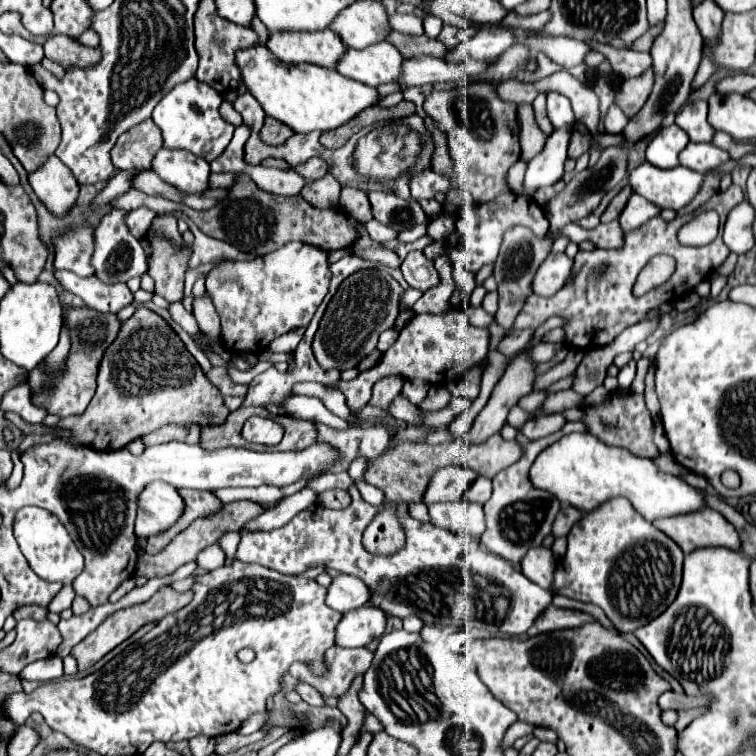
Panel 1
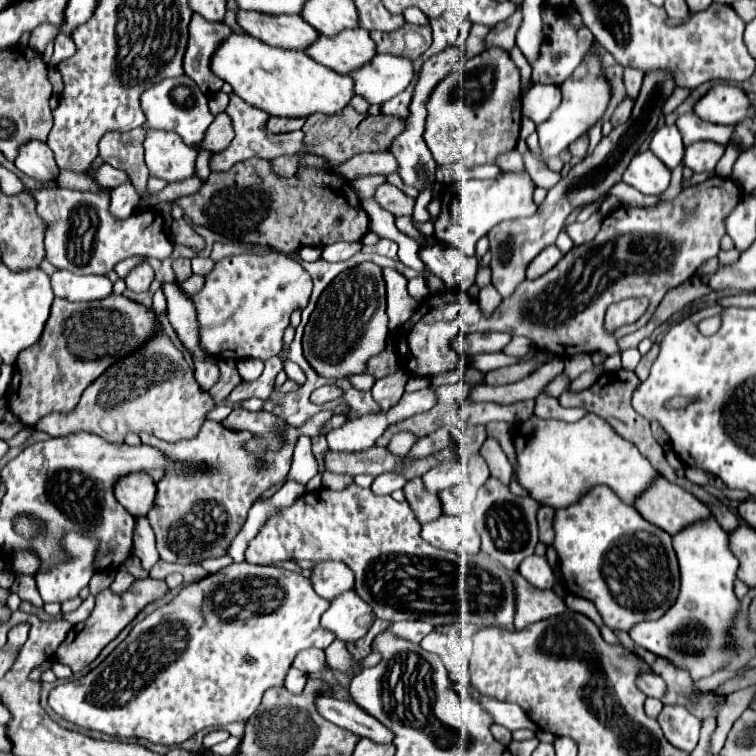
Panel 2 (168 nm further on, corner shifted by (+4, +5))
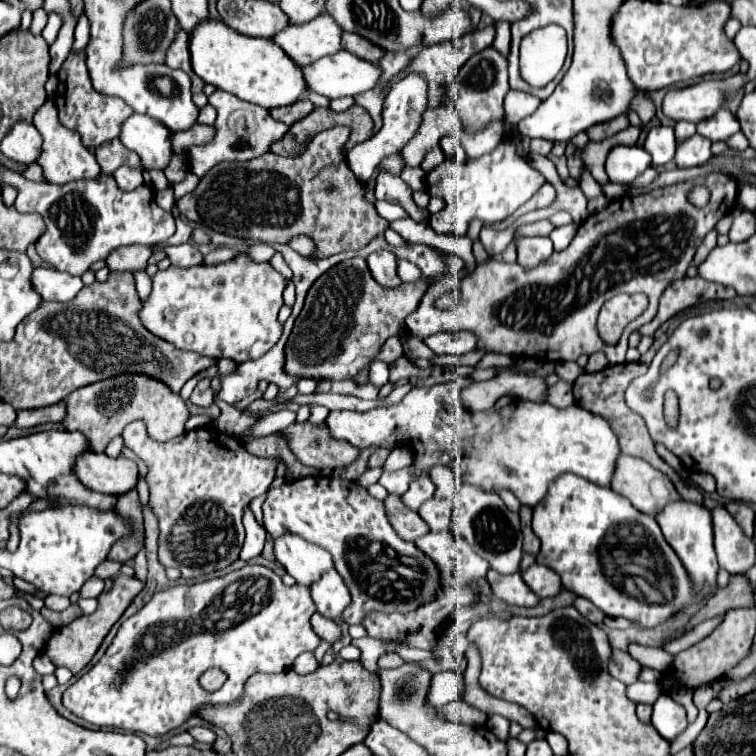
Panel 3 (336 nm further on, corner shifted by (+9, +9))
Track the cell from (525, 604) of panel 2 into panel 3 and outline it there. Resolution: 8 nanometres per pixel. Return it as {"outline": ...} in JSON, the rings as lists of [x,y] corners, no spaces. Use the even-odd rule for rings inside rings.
{"outline":[[[494,569],[488,571],[488,583],[492,585],[492,599],[502,599],[508,605],[534,607],[540,599],[530,591],[530,587],[522,581],[520,573],[502,575]]]}

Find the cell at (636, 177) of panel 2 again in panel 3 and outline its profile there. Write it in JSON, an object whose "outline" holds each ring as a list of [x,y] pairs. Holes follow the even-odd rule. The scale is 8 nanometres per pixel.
{"outline":[[[616,145],[606,159],[606,175],[614,183],[628,183],[644,173],[650,165],[650,155],[638,145]]]}

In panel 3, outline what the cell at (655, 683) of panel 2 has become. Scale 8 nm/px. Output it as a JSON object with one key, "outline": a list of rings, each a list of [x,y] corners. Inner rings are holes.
{"outline":[[[612,649],[612,663],[610,663],[612,677],[630,685],[630,683],[638,681],[638,673],[640,673],[640,663],[636,659],[632,659],[630,653],[620,651],[620,649]]]}

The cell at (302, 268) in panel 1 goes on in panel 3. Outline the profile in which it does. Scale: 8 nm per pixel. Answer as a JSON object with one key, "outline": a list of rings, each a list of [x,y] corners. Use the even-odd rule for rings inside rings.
{"outline":[[[244,255],[220,265],[198,265],[188,269],[170,265],[166,271],[158,271],[152,277],[152,291],[148,299],[142,301],[140,321],[144,321],[144,327],[152,331],[152,335],[166,339],[176,349],[198,351],[212,359],[226,357],[234,363],[244,363],[248,359],[262,357],[280,339],[282,325],[278,323],[278,311],[284,305],[284,287],[286,279],[274,271],[270,263],[254,263]]]}

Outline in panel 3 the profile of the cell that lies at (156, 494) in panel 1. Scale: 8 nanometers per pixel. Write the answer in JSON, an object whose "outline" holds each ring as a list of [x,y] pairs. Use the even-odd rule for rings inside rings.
{"outline":[[[88,453],[76,459],[76,479],[92,491],[122,495],[136,487],[138,469],[134,461],[124,457],[110,459],[104,453]]]}

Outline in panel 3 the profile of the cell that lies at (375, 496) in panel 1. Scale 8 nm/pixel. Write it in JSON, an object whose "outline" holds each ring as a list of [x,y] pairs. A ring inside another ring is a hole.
{"outline":[[[406,467],[406,469],[400,469],[400,471],[394,471],[394,473],[384,473],[382,477],[380,477],[380,485],[392,495],[402,495],[406,489],[408,489],[408,485],[410,485],[410,477],[412,475],[412,469],[410,467]]]}

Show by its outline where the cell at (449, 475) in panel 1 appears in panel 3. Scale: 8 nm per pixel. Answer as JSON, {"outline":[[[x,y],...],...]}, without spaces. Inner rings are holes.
{"outline":[[[388,495],[384,499],[384,507],[388,511],[388,519],[390,519],[394,531],[404,541],[416,541],[418,537],[422,537],[422,535],[428,533],[428,525],[420,519],[418,513],[410,511],[408,507],[404,507],[404,503],[400,501],[400,497]]]}

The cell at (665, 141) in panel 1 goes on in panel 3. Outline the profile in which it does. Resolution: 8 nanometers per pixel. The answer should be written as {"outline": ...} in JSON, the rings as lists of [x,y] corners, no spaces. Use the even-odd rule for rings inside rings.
{"outline":[[[654,127],[650,129],[644,149],[652,155],[652,165],[654,167],[664,167],[674,159],[676,153],[676,139],[674,139],[674,129],[672,127]]]}

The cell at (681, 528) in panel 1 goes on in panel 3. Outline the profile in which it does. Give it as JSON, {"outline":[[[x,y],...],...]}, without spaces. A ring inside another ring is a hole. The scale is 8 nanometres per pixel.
{"outline":[[[620,455],[616,459],[610,489],[630,499],[630,503],[646,515],[656,515],[668,503],[682,499],[666,475],[630,455]]]}

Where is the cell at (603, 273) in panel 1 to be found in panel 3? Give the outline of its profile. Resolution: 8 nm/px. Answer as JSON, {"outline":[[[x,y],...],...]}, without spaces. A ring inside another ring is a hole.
{"outline":[[[708,173],[694,181],[676,183],[634,197],[634,201],[630,197],[616,199],[606,211],[590,215],[580,225],[572,243],[564,251],[552,253],[540,267],[524,269],[518,263],[504,263],[498,259],[488,259],[484,265],[478,265],[470,277],[460,279],[462,299],[452,311],[436,311],[432,305],[440,293],[456,287],[456,275],[446,275],[430,283],[420,307],[408,315],[406,325],[410,333],[420,339],[438,331],[464,331],[474,325],[478,349],[510,357],[524,355],[540,359],[542,349],[542,361],[576,361],[582,353],[592,355],[604,351],[610,365],[624,363],[628,335],[654,319],[664,289],[686,275],[698,241],[702,243],[704,235],[718,219],[736,205],[736,197],[738,183],[734,177]],[[694,185],[710,185],[712,197],[704,209],[696,209],[684,199],[684,189],[690,191]],[[466,283],[470,283],[470,287],[466,287]],[[618,293],[648,295],[648,309],[628,323],[616,345],[608,345],[598,335],[596,319],[600,307]]]}

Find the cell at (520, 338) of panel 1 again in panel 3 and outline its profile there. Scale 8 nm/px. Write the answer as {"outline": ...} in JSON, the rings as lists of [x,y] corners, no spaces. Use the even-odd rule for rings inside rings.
{"outline":[[[434,333],[424,343],[436,355],[464,355],[476,349],[476,337],[472,333]]]}

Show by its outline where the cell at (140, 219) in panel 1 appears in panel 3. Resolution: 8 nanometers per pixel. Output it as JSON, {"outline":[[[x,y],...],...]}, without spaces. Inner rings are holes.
{"outline":[[[144,171],[144,183],[152,185],[152,189],[156,189],[156,191],[160,191],[168,185],[166,175],[162,171]]]}

